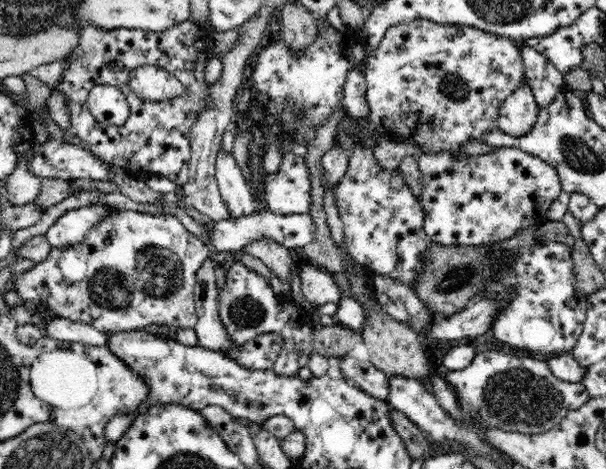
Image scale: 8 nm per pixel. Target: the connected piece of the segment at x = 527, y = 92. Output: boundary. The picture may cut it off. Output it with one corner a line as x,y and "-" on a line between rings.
528,83
518,87
500,107
498,113
498,127
502,133
512,137
522,137
530,133
538,121
540,107

